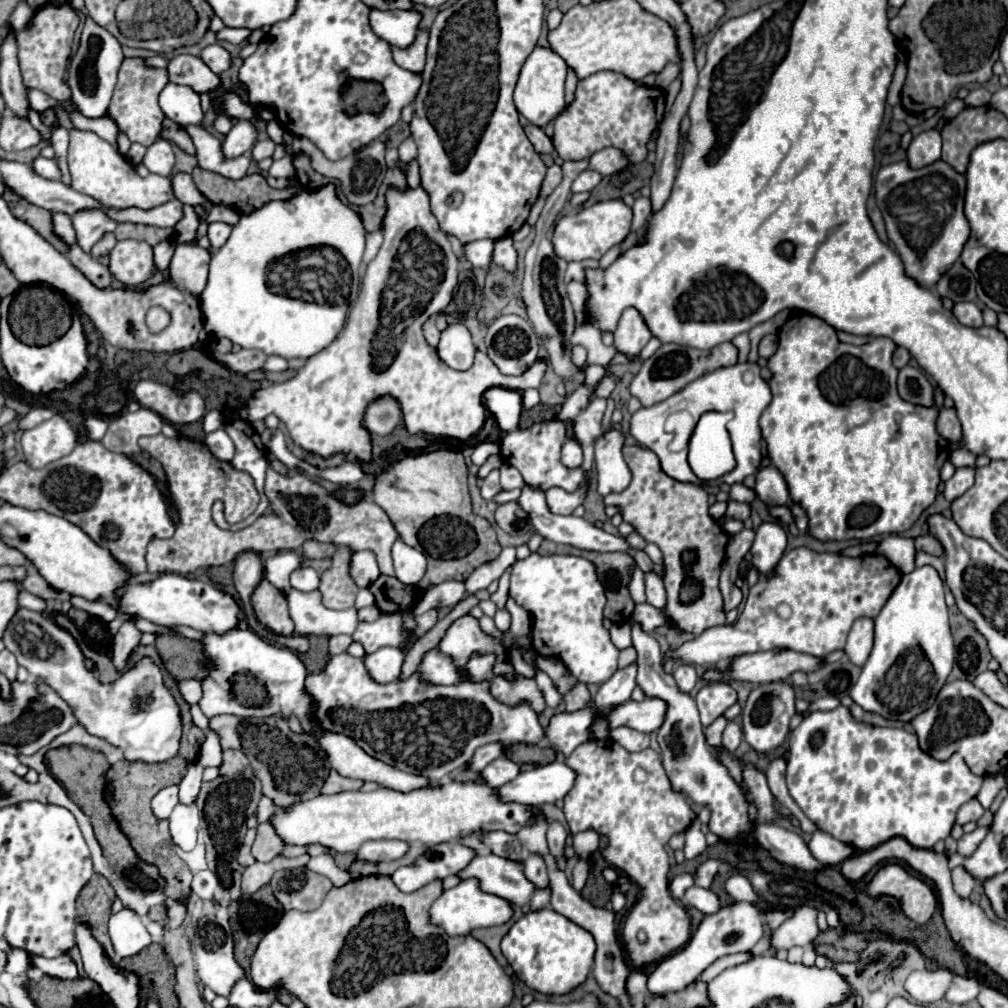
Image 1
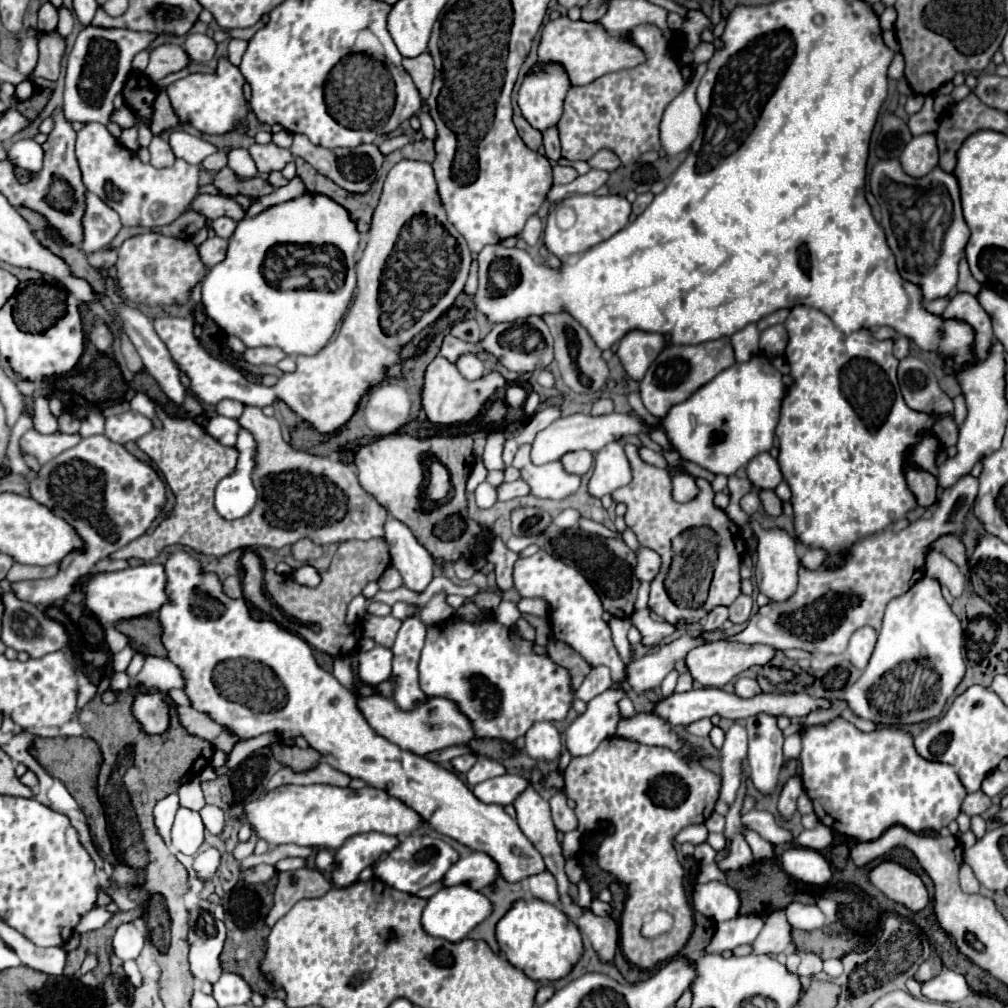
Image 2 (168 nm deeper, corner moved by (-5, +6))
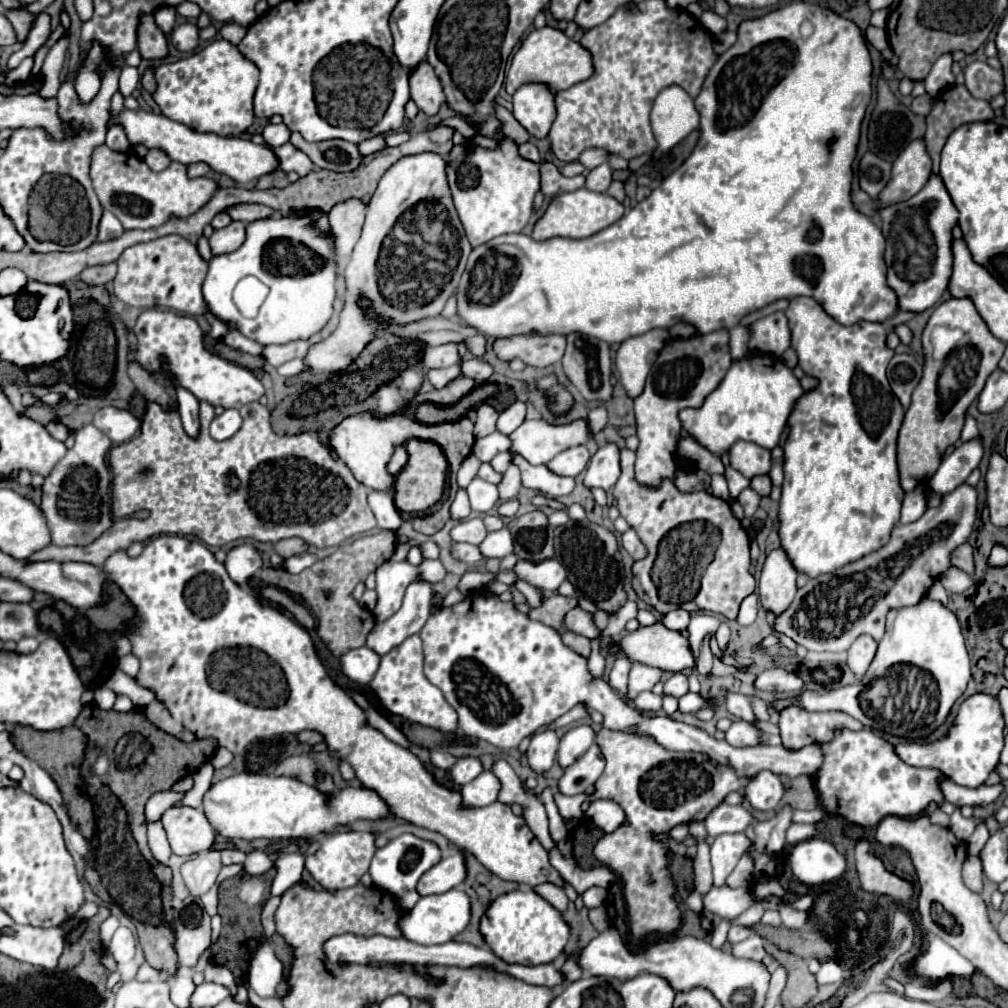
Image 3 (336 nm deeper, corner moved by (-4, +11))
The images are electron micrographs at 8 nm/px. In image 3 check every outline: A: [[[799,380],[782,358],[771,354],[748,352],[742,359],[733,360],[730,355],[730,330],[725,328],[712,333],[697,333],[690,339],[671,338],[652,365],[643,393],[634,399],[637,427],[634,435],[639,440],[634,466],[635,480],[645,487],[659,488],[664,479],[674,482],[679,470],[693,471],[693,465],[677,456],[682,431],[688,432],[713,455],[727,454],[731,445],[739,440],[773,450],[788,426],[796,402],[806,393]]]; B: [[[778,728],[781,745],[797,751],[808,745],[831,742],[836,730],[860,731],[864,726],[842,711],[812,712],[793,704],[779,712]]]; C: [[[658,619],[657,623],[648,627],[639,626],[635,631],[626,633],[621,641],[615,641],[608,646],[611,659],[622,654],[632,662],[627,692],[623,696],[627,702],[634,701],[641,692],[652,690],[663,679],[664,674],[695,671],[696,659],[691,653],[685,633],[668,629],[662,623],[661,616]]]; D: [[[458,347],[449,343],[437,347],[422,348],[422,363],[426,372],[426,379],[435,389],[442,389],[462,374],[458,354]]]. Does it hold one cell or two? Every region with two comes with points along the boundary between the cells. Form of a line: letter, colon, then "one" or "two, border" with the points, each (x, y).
A: two, border (734, 360), (701, 405), (696, 408), (683, 408), (678, 413), (684, 430)
B: one
C: two, border (632, 662), (639, 661), (649, 664), (659, 668), (664, 673)
D: two, border (459, 364), (450, 364), (446, 367), (425, 371)

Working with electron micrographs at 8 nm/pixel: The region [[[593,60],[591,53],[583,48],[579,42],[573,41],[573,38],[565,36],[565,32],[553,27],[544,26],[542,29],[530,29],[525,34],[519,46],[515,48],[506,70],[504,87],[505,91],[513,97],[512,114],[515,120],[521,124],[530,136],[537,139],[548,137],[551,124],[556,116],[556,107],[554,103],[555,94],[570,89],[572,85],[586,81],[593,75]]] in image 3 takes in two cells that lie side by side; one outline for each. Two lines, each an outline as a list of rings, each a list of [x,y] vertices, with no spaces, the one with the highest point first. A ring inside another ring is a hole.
[[[553,27],[530,29],[525,34],[519,46],[515,48],[506,70],[504,87],[509,95],[525,84],[545,85],[553,94],[570,89],[572,85],[586,81],[593,75],[593,60],[591,53],[583,48],[573,38],[565,36],[565,32]]]
[[[525,84],[513,97],[512,114],[530,136],[537,139],[548,137],[556,116],[555,94],[542,84]]]

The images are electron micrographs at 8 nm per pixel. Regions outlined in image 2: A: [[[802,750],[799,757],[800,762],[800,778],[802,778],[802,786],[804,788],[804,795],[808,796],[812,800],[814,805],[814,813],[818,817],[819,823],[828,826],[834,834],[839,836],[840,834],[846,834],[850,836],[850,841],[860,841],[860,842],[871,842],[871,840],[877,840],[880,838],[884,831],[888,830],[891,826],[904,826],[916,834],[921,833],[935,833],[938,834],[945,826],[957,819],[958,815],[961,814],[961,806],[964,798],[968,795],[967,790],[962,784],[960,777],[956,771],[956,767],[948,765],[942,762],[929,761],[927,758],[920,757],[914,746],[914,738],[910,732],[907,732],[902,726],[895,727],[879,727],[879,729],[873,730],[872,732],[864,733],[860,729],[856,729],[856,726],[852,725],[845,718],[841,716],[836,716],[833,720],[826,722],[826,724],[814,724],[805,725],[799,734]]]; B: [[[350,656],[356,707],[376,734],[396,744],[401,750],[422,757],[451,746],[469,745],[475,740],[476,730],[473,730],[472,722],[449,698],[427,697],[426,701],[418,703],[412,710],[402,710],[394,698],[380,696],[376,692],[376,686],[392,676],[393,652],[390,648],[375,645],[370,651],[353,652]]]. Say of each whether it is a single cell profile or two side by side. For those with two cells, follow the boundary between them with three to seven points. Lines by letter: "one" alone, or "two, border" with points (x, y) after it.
A: one
B: two, border (357, 652), (358, 669), (356, 672), (359, 679), (375, 687)

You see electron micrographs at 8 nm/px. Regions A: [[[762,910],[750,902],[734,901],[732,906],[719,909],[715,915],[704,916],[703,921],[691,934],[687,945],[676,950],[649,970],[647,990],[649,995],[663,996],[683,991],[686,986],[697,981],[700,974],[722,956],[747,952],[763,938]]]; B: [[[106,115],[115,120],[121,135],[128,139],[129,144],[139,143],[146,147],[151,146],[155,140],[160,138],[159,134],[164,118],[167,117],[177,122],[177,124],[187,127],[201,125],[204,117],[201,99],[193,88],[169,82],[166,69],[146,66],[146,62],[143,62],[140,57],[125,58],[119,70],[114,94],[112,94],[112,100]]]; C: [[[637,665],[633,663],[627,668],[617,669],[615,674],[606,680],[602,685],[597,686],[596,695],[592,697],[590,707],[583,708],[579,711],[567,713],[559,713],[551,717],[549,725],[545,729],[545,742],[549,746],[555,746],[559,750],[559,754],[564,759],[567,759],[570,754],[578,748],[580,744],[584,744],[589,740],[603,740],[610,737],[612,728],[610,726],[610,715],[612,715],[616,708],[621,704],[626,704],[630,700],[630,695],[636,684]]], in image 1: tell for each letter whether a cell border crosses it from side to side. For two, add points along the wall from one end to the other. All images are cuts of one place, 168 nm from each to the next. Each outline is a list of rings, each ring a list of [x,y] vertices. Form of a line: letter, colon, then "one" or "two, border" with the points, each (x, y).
A: one
B: two, border (169, 82), (159, 92), (157, 98), (158, 106), (166, 116)
C: two, border (591, 706), (592, 716), (588, 730), (589, 739)

